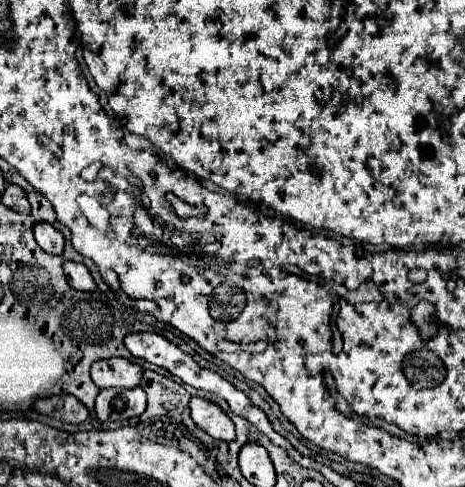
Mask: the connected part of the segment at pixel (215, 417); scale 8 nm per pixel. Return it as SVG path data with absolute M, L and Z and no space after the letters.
M191 397L191 419L197 427L201 427L205 433L209 433L213 439L219 441L233 441L235 439L235 425L233 421L223 413L223 409L217 403L211 403L203 397Z

